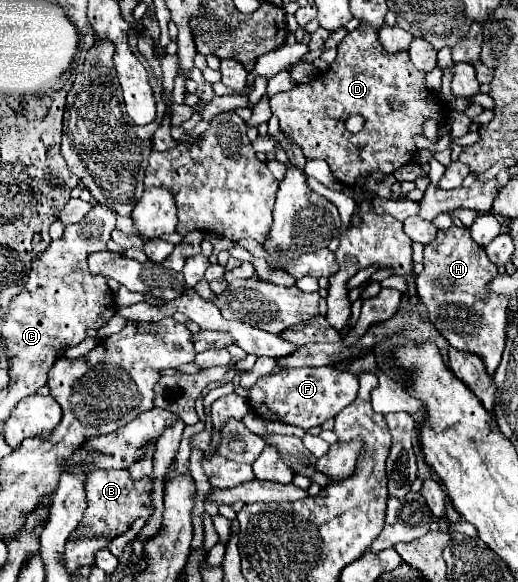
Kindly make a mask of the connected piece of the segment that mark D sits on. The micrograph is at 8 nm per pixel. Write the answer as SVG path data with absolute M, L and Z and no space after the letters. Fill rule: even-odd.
M360 23L354 31L350 31L340 43L338 43L338 57L330 65L328 71L320 73L312 83L308 85L296 85L290 91L276 93L270 97L272 115L280 119L282 133L292 139L296 145L302 147L306 159L322 159L330 165L332 175L342 183L352 187L358 175L366 175L372 171L392 173L404 165L408 165L416 155L416 141L414 135L424 133L424 123L428 119L437 122L444 119L446 106L426 89L426 73L420 69L414 69L408 51L398 53L386 53L378 41L378 31L372 29L366 23ZM350 113L360 113L366 119L364 131L352 135L344 127L344 119Z

